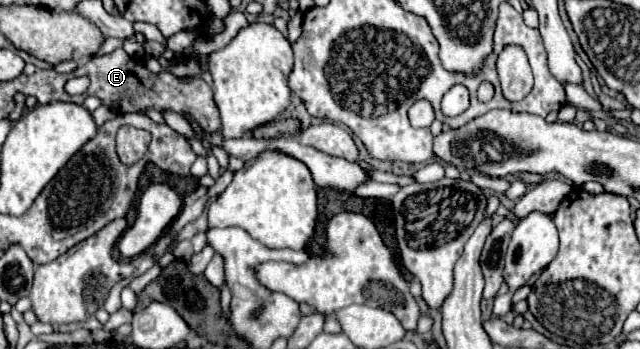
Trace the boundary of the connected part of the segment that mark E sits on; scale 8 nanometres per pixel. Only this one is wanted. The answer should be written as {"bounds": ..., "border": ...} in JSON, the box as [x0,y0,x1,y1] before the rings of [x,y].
{"bounds":[83,48,221,132],"border":[[[123,48],[105,56],[91,58],[89,72],[83,72],[83,74],[89,74],[89,80],[91,80],[89,94],[101,98],[101,102],[113,108],[115,112],[143,112],[145,108],[155,108],[159,112],[175,110],[179,114],[189,112],[197,118],[197,122],[205,132],[217,132],[221,128],[221,118],[213,102],[213,90],[199,76],[191,80],[181,80],[171,72],[151,74],[143,64],[133,62],[133,58]]]}

